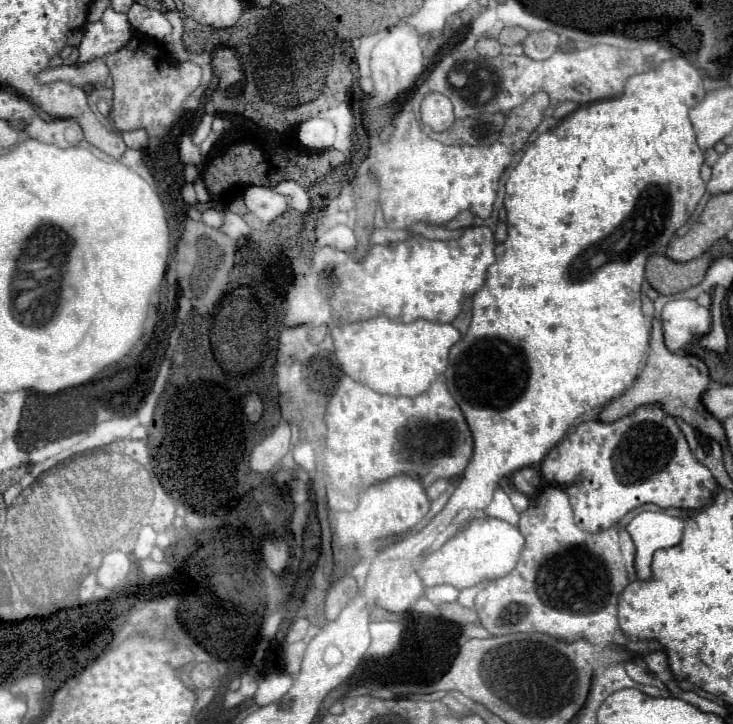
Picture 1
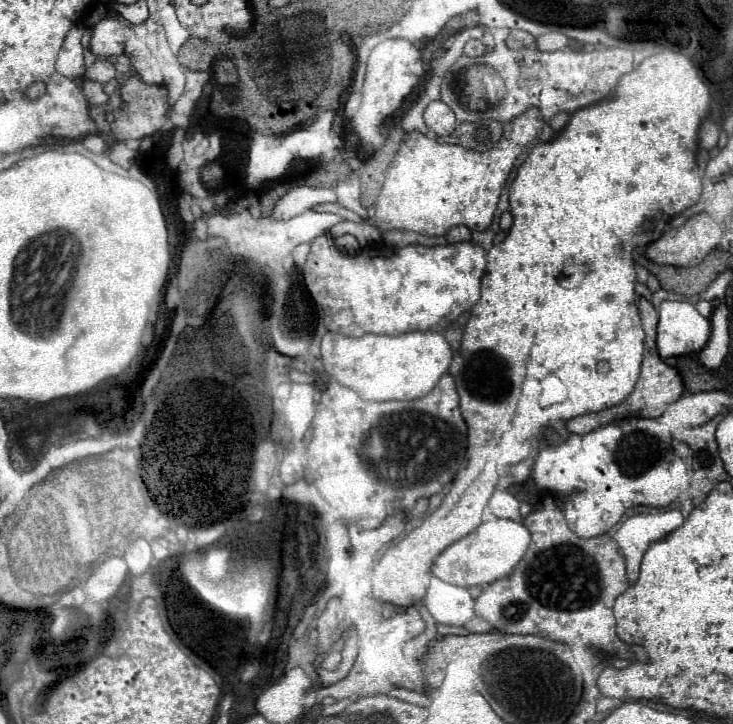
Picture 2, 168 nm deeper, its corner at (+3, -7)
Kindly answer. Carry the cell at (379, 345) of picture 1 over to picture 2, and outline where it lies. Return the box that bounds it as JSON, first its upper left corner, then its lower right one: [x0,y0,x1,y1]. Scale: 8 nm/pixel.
[321,332,453,400]

